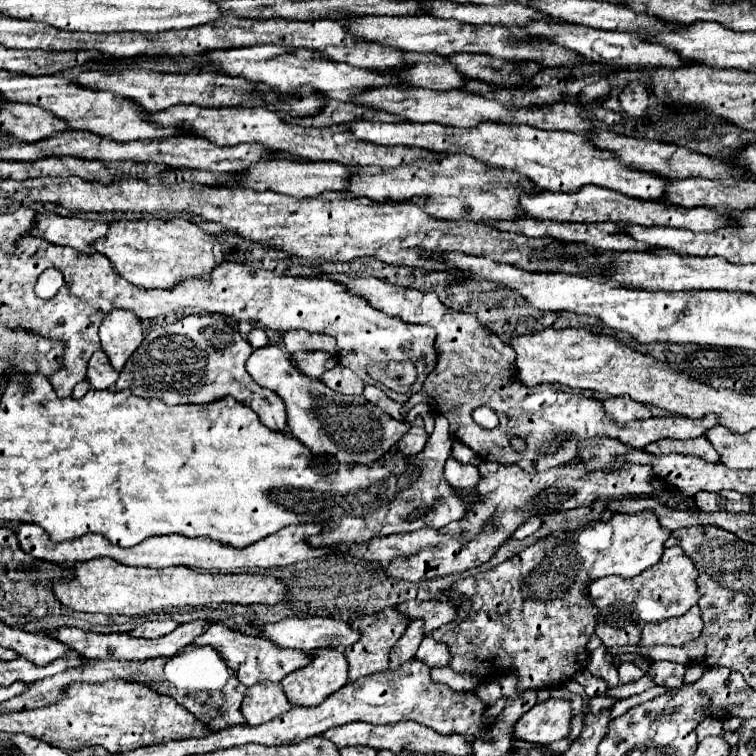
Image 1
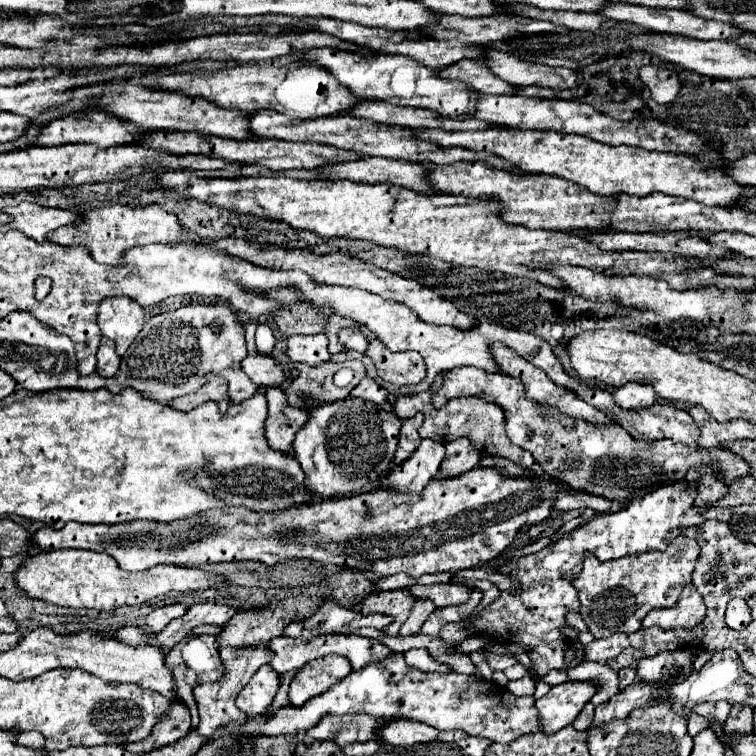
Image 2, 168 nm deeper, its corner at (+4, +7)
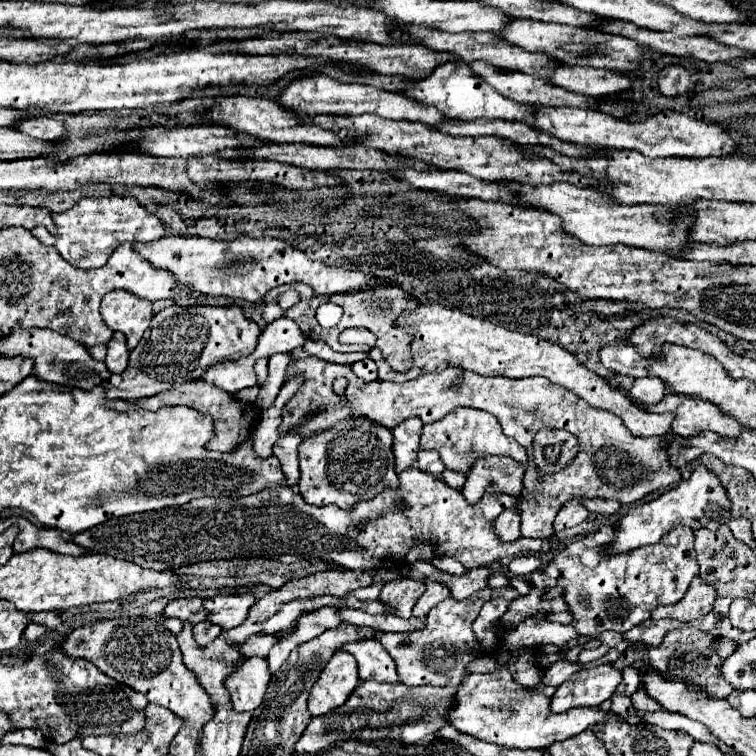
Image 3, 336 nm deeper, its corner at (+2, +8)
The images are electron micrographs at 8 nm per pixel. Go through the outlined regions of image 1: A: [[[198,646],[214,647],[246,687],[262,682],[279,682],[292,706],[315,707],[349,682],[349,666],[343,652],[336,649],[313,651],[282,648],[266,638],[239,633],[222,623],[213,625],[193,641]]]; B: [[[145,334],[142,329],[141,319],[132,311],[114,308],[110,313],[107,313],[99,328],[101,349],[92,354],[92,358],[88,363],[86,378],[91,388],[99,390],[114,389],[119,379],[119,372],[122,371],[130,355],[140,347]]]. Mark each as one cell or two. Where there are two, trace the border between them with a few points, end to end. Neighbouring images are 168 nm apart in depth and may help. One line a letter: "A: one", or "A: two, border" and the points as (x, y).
A: two, border (313, 651), (312, 659), (305, 666), (288, 673), (279, 682)
B: two, border (101, 349), (105, 352), (111, 366), (118, 372)

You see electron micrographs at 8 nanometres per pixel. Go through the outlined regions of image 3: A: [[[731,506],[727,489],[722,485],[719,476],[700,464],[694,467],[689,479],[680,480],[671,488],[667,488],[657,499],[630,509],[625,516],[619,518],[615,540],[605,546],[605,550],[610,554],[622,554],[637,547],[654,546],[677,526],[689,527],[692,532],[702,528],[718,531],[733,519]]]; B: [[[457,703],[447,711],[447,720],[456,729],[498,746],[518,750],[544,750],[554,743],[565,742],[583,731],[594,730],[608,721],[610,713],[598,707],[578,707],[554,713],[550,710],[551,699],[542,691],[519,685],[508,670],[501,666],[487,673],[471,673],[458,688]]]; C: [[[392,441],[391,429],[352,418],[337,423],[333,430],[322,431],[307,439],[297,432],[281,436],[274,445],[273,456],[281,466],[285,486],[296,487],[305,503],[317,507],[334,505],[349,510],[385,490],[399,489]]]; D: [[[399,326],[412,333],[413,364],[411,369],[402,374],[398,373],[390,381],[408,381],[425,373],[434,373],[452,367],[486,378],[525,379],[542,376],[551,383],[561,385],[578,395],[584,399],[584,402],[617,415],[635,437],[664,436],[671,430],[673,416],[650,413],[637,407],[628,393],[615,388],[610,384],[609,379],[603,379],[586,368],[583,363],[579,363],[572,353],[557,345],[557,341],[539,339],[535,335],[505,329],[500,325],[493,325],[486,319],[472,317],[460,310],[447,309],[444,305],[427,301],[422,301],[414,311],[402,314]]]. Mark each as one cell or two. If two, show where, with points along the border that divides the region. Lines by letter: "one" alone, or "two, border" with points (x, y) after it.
A: one
B: one
C: two, border (303, 439), (297, 446), (299, 479), (296, 486)
D: one

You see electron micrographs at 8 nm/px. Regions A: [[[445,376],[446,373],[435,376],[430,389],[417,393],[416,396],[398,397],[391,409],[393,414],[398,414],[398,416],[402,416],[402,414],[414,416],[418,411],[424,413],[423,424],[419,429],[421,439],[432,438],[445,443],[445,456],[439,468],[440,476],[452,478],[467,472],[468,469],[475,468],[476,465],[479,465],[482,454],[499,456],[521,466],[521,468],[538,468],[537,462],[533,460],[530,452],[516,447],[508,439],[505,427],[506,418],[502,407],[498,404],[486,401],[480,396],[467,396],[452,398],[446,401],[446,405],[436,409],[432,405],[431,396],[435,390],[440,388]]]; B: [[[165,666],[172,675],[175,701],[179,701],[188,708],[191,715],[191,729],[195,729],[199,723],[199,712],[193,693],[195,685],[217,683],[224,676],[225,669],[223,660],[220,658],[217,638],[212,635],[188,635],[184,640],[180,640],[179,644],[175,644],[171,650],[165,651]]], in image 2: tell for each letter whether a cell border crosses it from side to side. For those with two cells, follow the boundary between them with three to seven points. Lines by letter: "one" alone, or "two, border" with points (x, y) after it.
A: two, border (445, 443), (455, 437), (465, 436), (481, 454)
B: one

